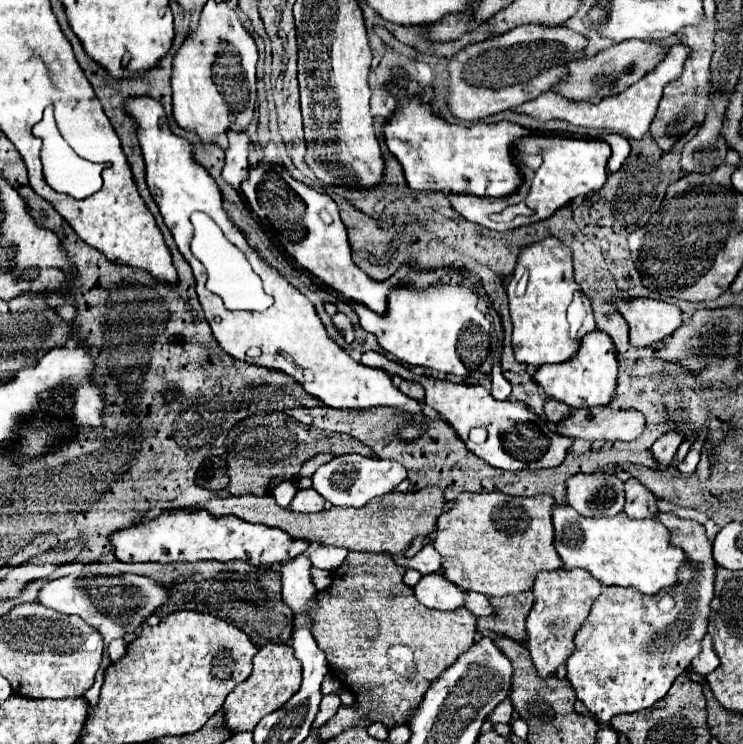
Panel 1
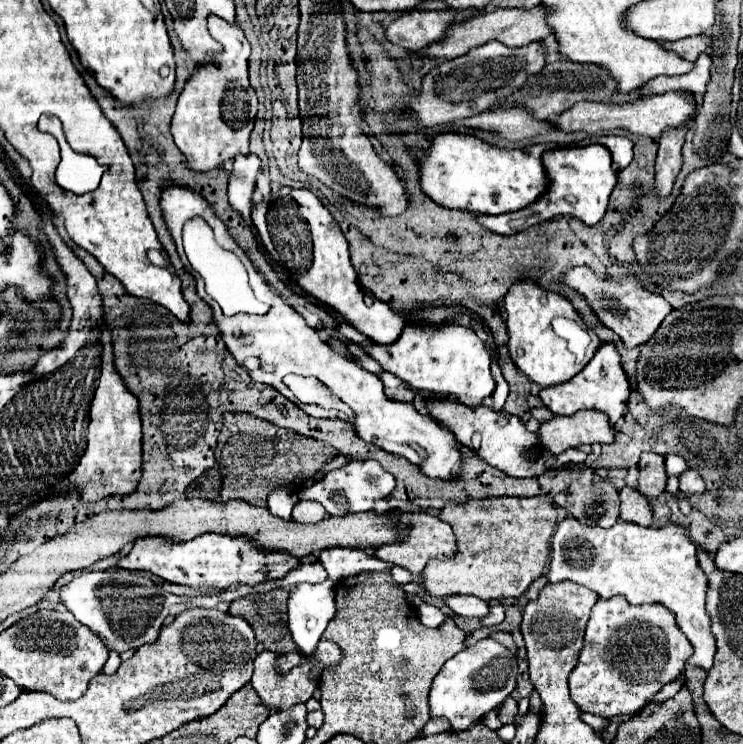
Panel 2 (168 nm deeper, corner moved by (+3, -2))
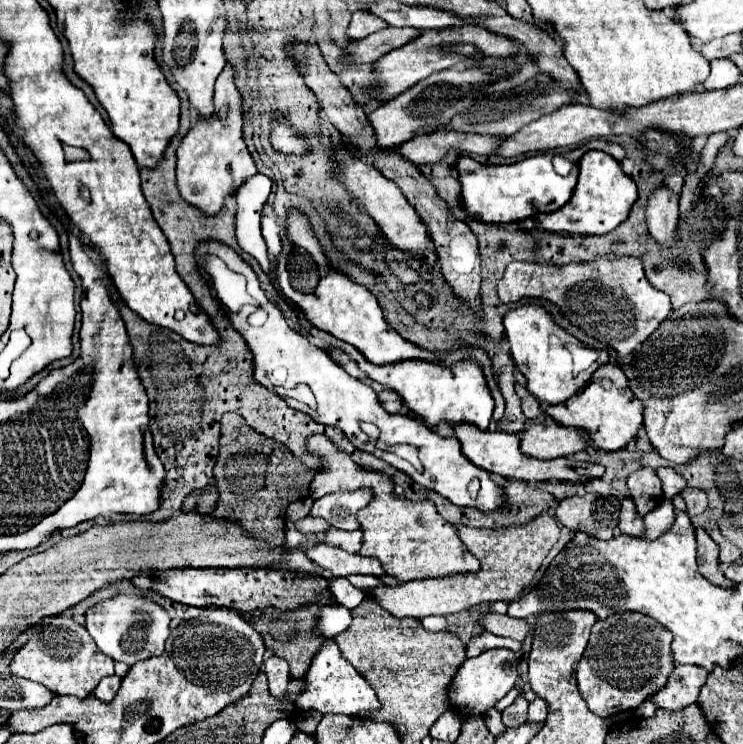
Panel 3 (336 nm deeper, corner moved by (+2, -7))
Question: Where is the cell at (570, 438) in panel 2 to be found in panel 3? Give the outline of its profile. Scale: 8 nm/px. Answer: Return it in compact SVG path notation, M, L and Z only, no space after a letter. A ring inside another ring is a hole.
M556 421L530 425L530 429L522 433L522 453L536 459L570 457L586 447L590 447L590 437L584 429L564 427Z

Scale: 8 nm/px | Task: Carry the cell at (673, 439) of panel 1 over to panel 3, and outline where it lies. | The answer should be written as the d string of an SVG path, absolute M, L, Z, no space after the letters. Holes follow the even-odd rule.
M642 467L632 473L628 477L628 489L640 515L646 515L662 501L662 485L652 467Z

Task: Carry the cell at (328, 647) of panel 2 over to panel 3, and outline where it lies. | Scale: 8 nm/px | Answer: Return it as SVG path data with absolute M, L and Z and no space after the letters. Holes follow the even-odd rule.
M328 639L320 651L314 655L312 665L304 677L306 689L298 693L296 697L296 709L300 711L310 711L318 709L320 713L344 713L344 715L356 715L364 709L378 709L378 699L372 687L366 683L366 679L342 657L336 641Z

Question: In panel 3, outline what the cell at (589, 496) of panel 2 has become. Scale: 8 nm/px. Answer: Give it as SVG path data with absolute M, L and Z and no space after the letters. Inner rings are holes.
M584 493L562 499L556 509L556 519L572 531L582 531L596 539L612 539L618 527L618 513L618 497Z

